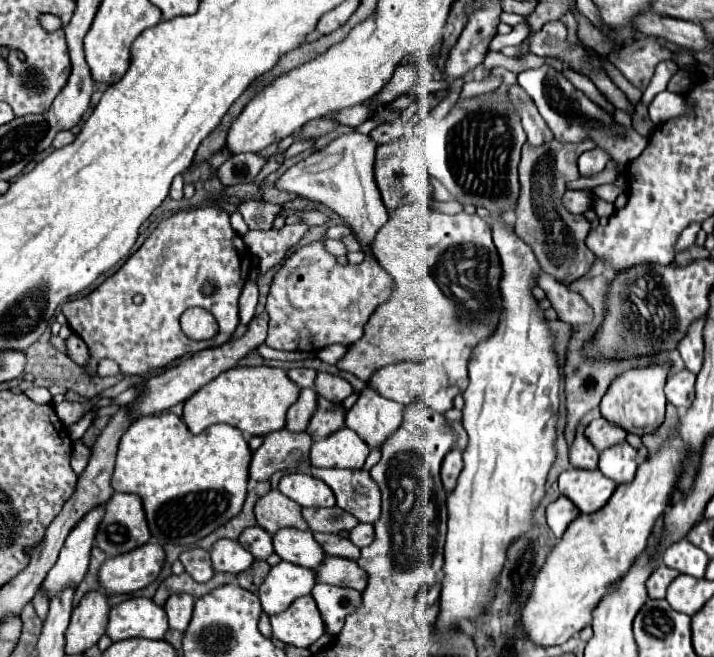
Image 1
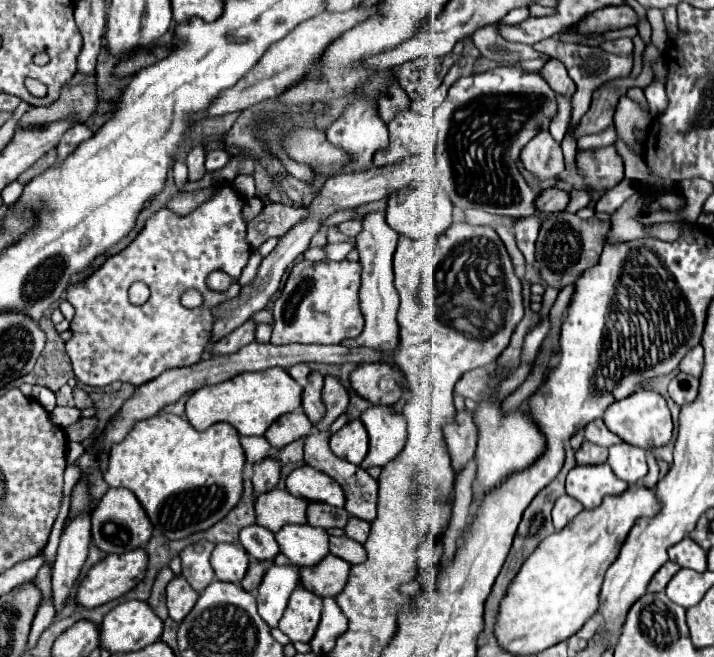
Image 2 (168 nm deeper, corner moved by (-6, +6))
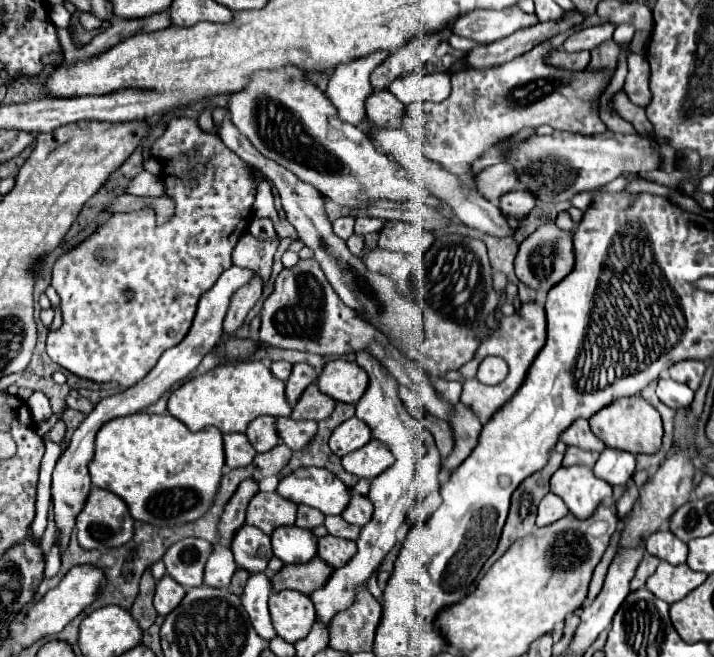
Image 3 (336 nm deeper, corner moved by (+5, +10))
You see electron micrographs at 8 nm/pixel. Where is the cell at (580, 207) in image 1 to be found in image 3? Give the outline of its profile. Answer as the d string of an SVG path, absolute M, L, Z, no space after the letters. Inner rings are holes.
M517 190L517 192L507 192L505 196L499 198L499 208L505 216L513 218L525 218L533 206L535 206L535 196L527 190Z

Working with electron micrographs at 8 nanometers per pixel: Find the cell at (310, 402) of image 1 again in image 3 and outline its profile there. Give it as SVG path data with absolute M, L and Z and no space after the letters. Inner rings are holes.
M273 416L255 418L249 424L249 428L245 430L245 436L249 438L251 446L257 452L269 452L279 442L279 436L277 436L277 430L275 430L275 418Z

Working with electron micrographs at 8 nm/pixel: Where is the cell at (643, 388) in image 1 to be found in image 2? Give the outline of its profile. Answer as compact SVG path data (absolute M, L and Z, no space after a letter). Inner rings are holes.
M638 388L626 400L610 404L608 410L604 412L604 422L624 442L638 446L638 448L664 446L672 438L672 418L670 418L668 404L662 394L658 394L656 390L650 390L650 388Z

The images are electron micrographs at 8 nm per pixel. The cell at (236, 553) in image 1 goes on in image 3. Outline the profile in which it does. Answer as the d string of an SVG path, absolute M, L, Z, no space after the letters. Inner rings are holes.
M215 544L213 554L209 556L207 566L205 566L203 584L211 588L227 588L235 570L237 570L237 564L233 560L233 552L225 546Z

